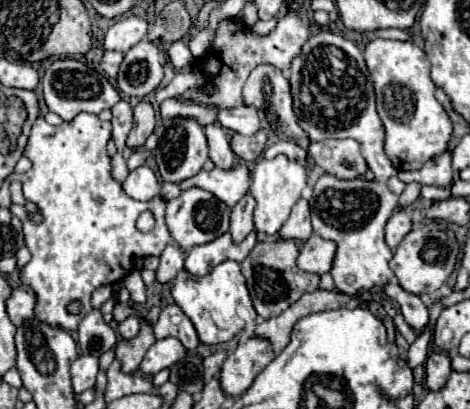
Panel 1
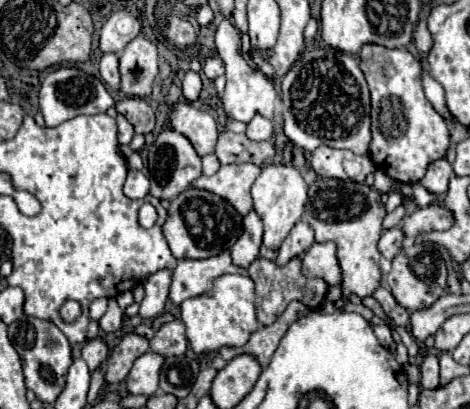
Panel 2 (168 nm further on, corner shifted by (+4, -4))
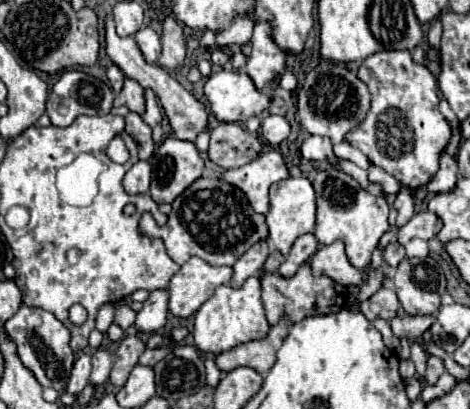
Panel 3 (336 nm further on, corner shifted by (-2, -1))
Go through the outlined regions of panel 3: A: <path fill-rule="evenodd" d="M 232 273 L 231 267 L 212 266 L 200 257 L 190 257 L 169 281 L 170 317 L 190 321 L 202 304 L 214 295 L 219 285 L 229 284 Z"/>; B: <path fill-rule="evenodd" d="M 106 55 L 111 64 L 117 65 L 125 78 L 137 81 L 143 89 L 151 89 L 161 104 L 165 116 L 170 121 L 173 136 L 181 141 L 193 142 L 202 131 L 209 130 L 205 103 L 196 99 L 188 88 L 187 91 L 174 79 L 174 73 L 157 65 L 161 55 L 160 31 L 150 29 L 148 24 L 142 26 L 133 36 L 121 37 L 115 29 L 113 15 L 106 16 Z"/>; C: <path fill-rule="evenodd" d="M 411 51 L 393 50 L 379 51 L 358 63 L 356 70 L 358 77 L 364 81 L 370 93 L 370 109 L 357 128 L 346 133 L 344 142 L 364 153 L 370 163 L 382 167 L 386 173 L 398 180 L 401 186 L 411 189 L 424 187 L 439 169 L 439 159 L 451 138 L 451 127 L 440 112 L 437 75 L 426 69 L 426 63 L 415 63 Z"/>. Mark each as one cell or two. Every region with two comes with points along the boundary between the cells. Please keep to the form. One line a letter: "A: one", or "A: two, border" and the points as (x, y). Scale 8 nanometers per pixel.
A: one
B: two, border (133, 35), (143, 57), (147, 61), (156, 64)
C: one

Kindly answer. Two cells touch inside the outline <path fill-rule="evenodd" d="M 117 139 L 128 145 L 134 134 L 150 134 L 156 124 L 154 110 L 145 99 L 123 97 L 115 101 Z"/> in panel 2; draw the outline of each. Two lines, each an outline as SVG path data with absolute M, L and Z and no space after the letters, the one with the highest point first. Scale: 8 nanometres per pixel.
M123 97L115 101L115 110L132 124L136 134L150 134L156 124L154 110L145 99Z
M119 113L115 117L115 119L117 123L117 139L118 139L119 145L130 144L130 142L133 139L132 137L135 136L134 135L135 130L132 124L130 124L130 122L126 120L125 116L122 116L122 114L119 114Z

